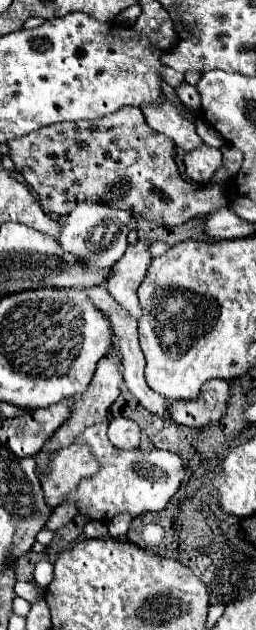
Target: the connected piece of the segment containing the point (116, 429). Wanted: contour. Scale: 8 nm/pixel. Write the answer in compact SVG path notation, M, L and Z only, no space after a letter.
M124 417L112 419L108 427L108 439L114 447L120 449L136 449L140 445L140 427Z

